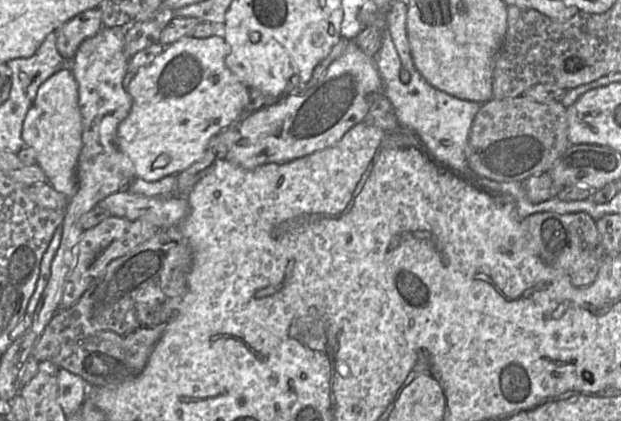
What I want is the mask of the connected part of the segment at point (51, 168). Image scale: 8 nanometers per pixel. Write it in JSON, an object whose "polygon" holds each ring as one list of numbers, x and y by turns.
{"polygon":[[70,70,48,78,38,89,22,128,26,147,35,150,37,165,44,171,47,183,68,200,77,192,77,165,82,143,82,118,78,106,78,86]]}

